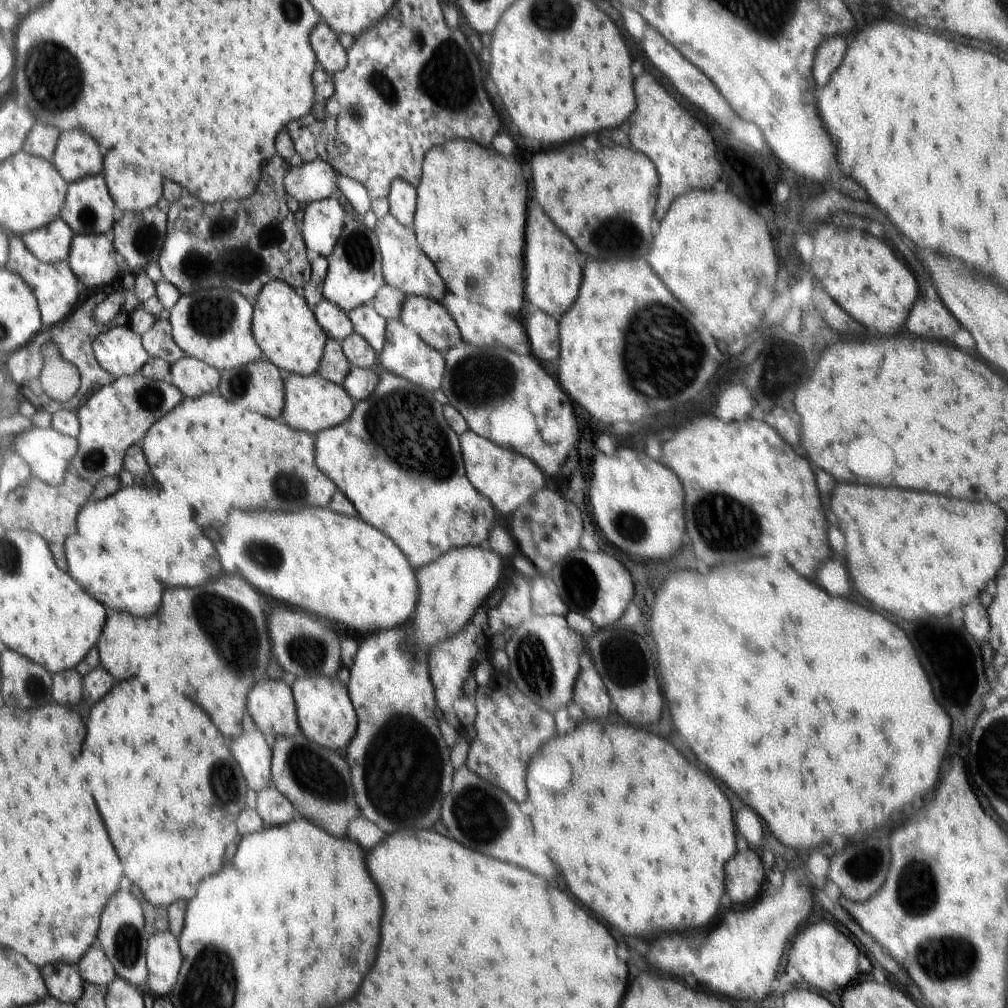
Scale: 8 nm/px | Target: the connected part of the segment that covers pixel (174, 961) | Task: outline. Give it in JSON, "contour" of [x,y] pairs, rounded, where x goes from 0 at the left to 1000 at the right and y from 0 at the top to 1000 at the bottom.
{"contour":[[[168,924],[154,925],[147,935],[147,978],[152,990],[167,989],[177,972],[181,945],[177,932]]]}

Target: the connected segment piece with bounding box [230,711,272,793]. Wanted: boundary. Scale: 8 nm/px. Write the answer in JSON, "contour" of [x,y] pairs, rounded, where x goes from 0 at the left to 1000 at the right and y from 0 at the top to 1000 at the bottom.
{"contour":[[[246,705],[241,710],[240,728],[232,732],[228,744],[232,748],[246,782],[255,787],[270,780],[269,740],[258,723],[254,722]]]}

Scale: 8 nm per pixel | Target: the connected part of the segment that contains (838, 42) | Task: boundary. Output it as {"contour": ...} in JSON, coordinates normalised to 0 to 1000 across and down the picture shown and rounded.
{"contour":[[[827,36],[827,38],[819,38],[813,46],[805,71],[806,83],[813,86],[811,89],[823,79],[827,69],[833,65],[839,52],[837,40],[839,40],[837,36]]]}

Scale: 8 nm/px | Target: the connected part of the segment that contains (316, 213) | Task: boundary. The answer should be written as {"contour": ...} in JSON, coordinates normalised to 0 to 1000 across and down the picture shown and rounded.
{"contour":[[[334,193],[306,202],[298,229],[306,249],[328,254],[341,226],[341,211]]]}

